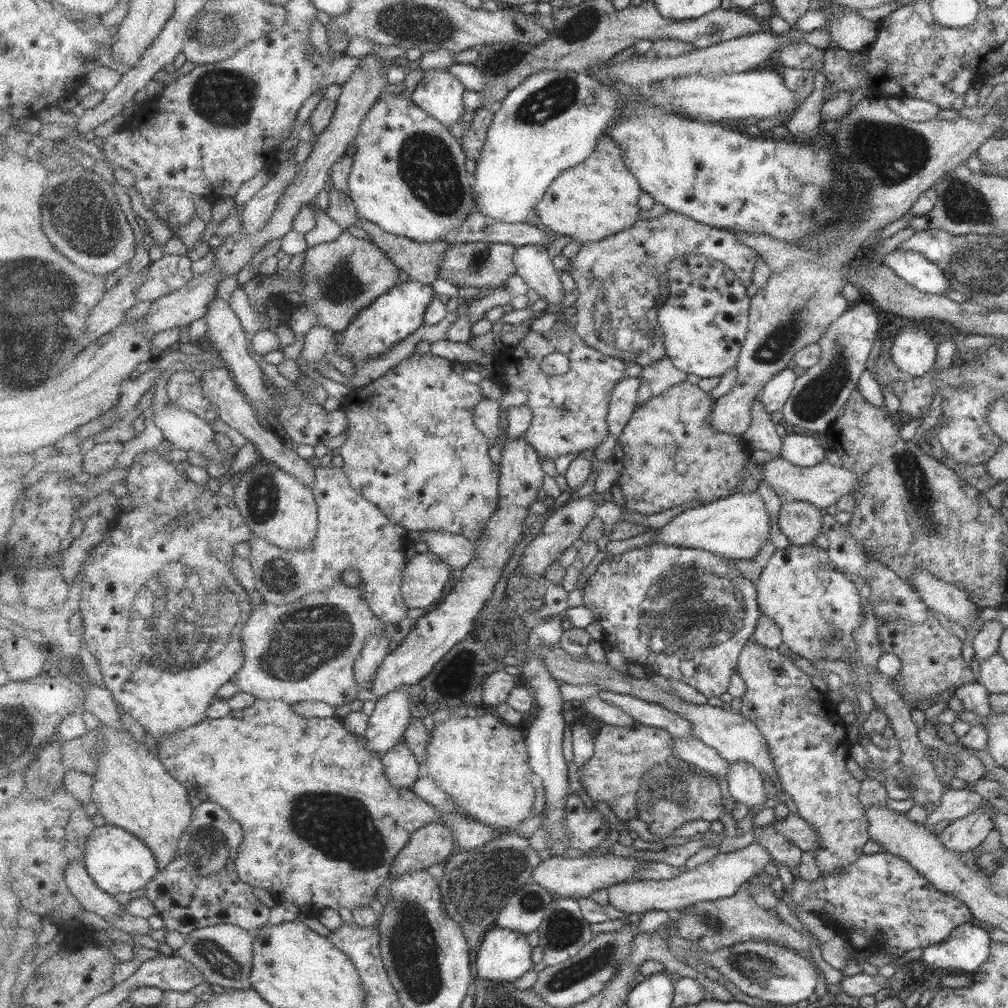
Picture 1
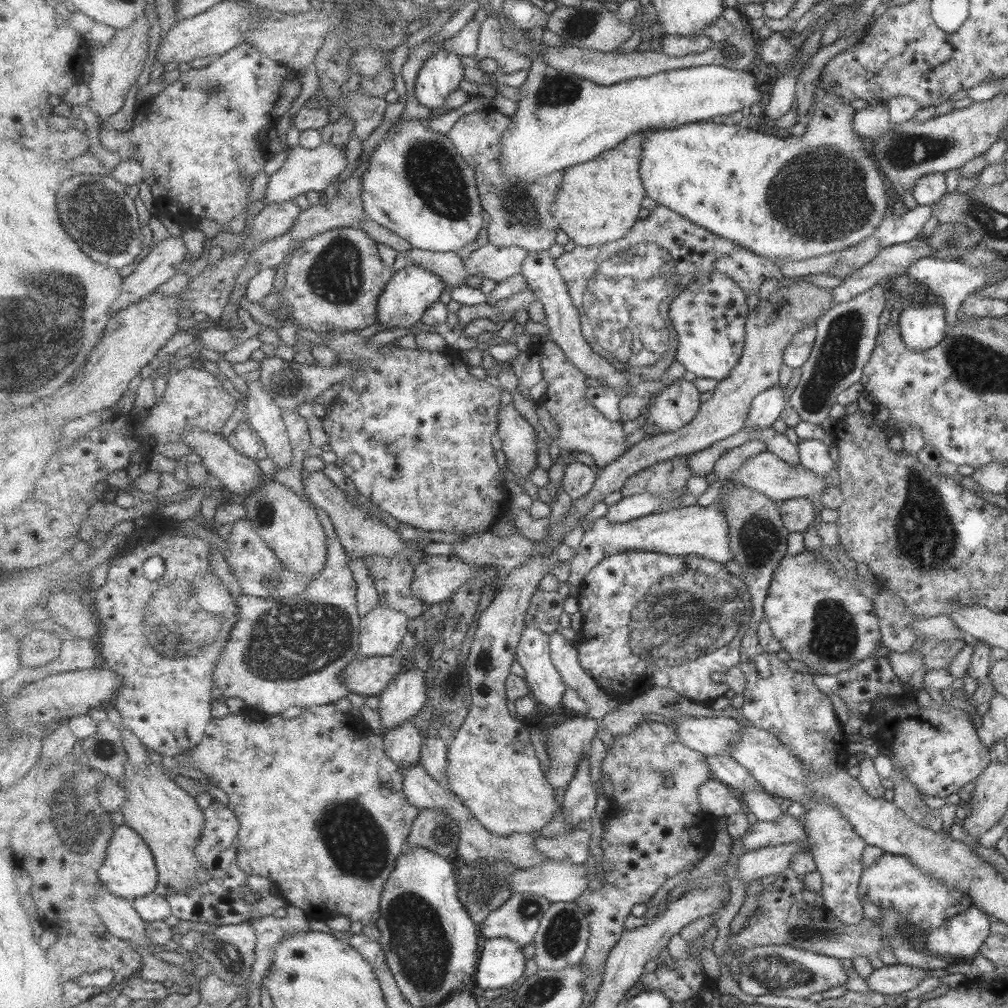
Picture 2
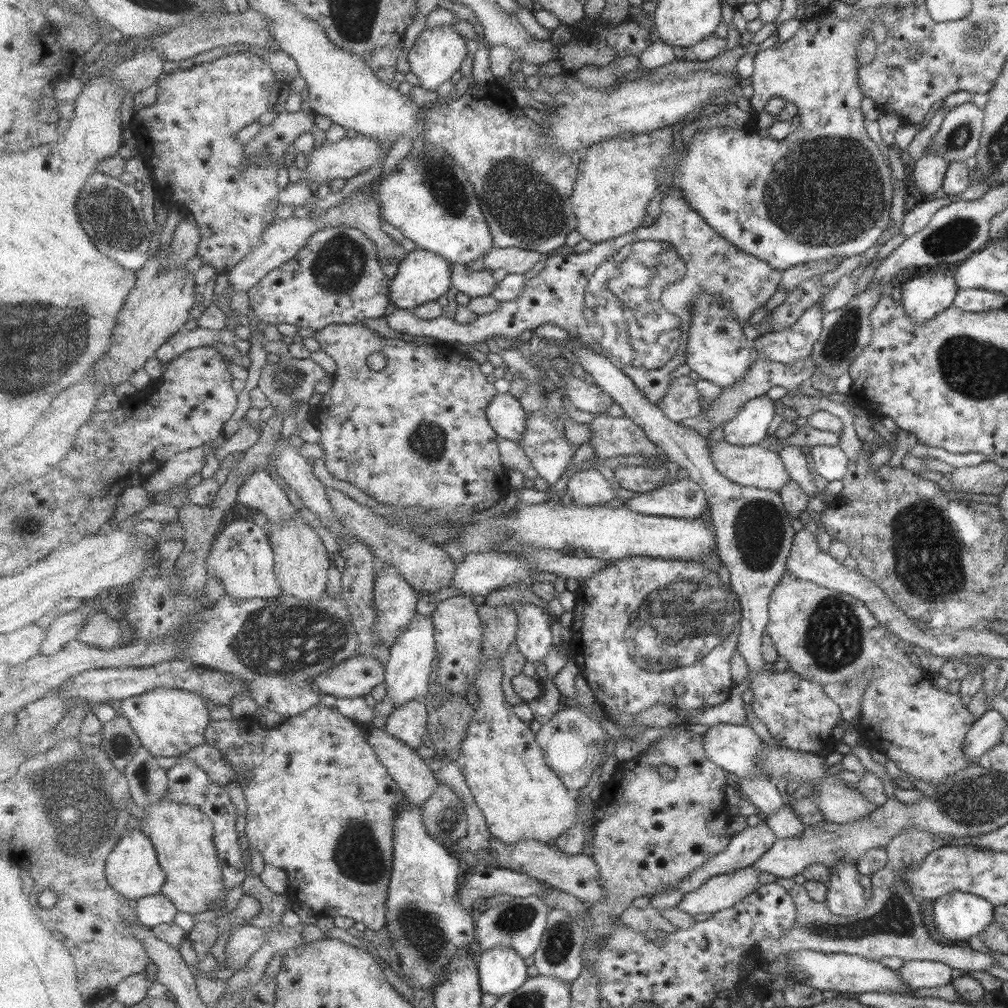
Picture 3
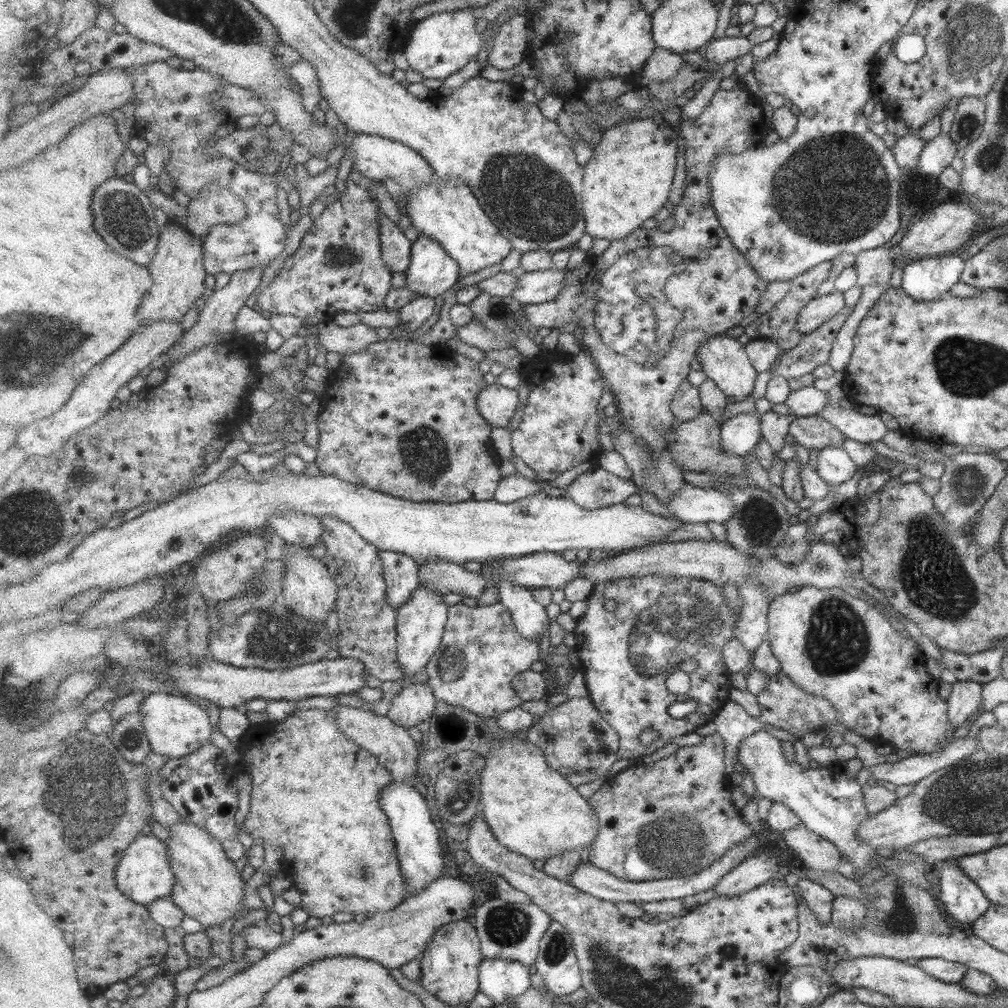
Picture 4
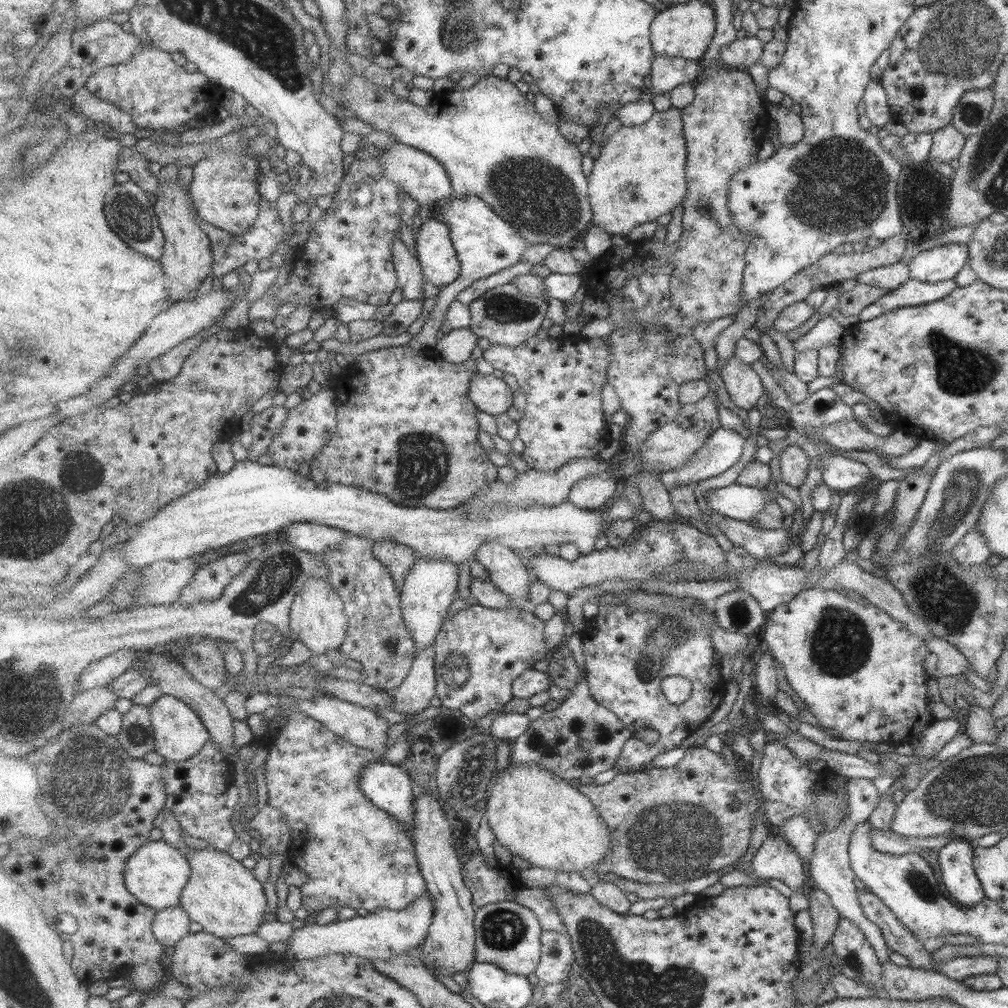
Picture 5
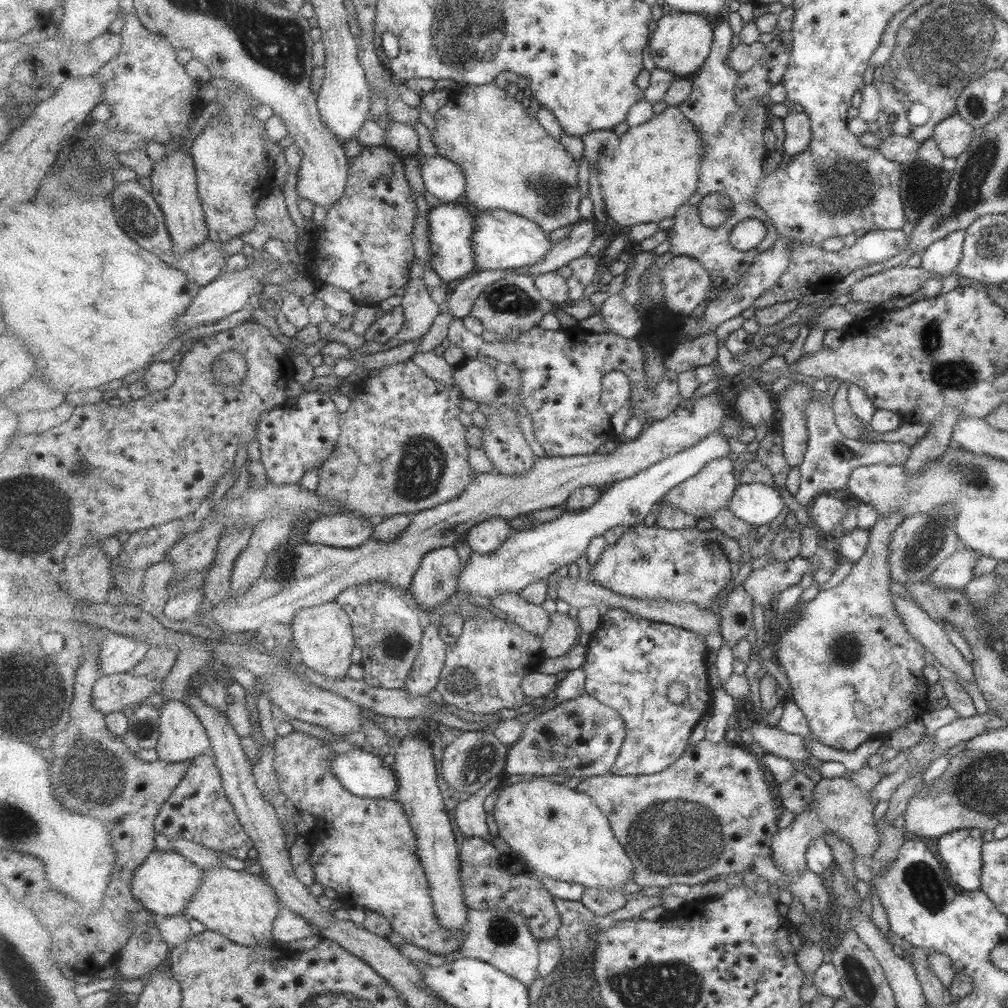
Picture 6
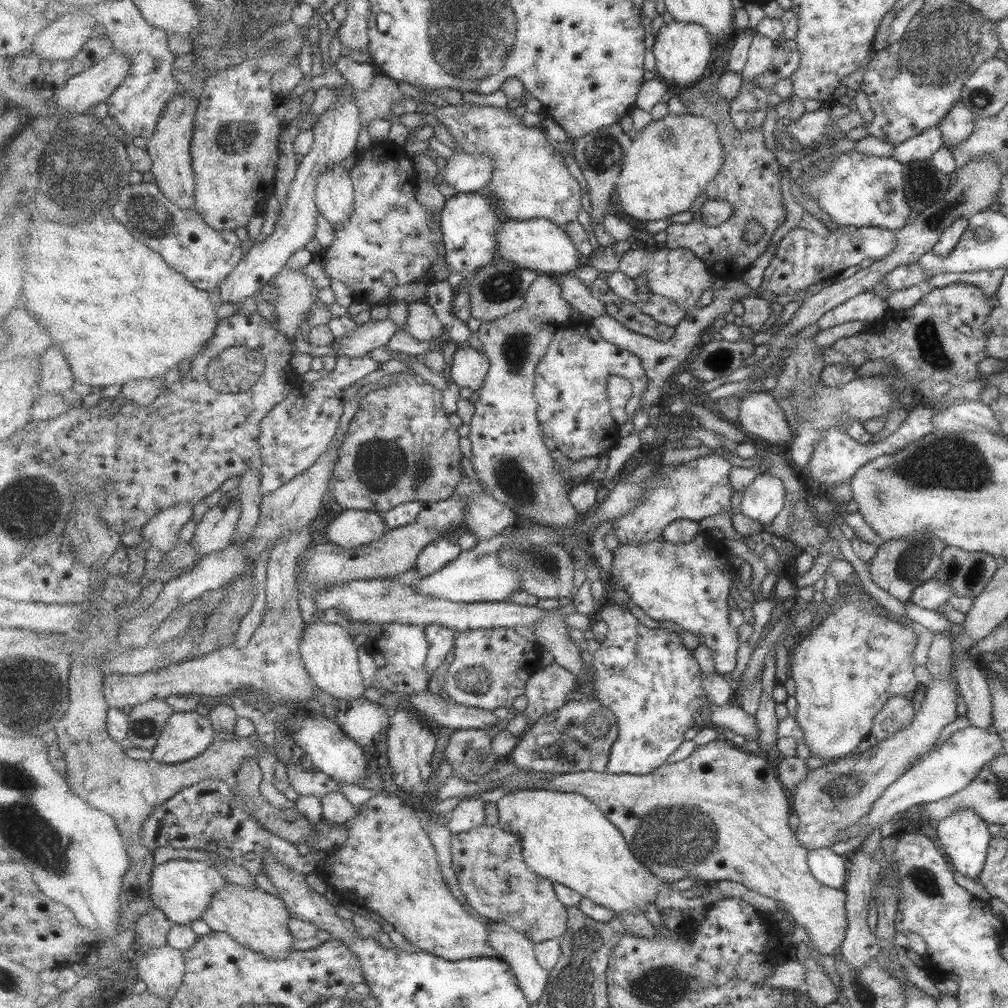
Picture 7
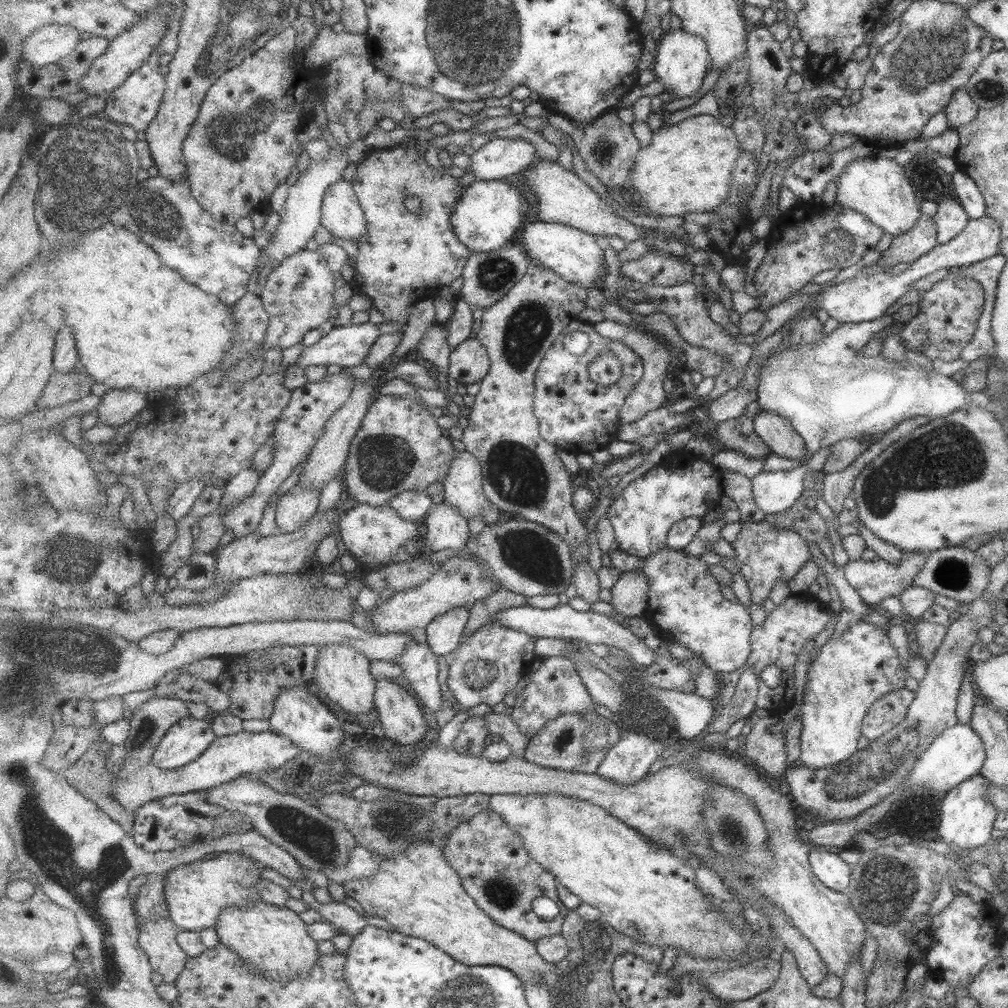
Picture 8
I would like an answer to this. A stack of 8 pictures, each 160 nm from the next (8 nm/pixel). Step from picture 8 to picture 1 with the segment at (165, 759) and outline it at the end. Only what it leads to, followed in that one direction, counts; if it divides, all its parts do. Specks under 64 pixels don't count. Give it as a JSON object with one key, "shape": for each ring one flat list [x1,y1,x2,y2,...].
{"shape":[[158,450,137,454,128,469,129,474,127,474,127,482,125,485,128,489,127,495,130,496,132,509,127,513,121,512,118,517,111,520,111,528,109,529,107,536,105,536,105,538,97,544,97,546,93,549,93,552,89,555,89,558,87,558,83,566,81,566,82,581,80,582,80,586,75,585,75,587,79,588,81,597,80,614,82,615,82,624,85,630,83,634,83,642,85,643,88,652,93,655,98,662,100,672,103,677,103,686,112,693,113,698,120,704,122,710,127,712,135,721,137,721,144,729,144,732,151,734,151,736,158,741,161,738,169,738,171,734,179,734,179,732,183,732,183,730,189,730,191,726,199,726,201,722,208,718,207,712,209,710,209,706,213,700,217,699,217,692,219,692,219,688,221,688,221,686,225,686,227,682,230,682,231,679,233,679,233,677,235,677,235,675,243,669,243,665,245,665,245,651,242,632,244,632,245,625,252,617,252,612,256,609,256,606,251,604,247,590,241,586,241,584,237,581,237,578,233,575,233,573,231,573,229,564,231,564,231,560,233,560,233,556,235,556,235,546,237,546,237,544,241,544,241,542,248,542,248,540,254,535,254,532,248,525,244,514,241,514,240,508,236,505,236,499,233,496,221,496,221,493,209,490,203,483,197,484,197,482,192,482,190,476,185,478,185,476,179,472,179,468,175,466,175,462,167,462,167,460,164,460,163,457,158,454]]}

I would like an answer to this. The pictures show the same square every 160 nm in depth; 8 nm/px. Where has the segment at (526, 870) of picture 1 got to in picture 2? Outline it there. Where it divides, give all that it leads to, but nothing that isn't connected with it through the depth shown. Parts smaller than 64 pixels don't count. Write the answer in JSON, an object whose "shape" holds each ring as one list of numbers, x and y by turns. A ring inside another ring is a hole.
{"shape":[[584,827,559,838,538,836,534,841,538,851,551,861,571,859,574,863,583,865,589,858,589,842,591,842,589,834,589,829],[484,858,473,864,467,864,460,859,457,859,457,862,455,862,454,871,458,880,459,900,467,909,474,923,481,928,487,917,501,908,514,895,515,892,509,884,508,878,517,868,507,861,498,861,494,858]]}

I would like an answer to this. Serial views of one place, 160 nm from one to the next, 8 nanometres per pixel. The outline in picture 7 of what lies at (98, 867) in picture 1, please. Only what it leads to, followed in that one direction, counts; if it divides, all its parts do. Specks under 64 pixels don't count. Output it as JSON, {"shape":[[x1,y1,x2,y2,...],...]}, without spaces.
{"shape":[[169,859,154,866,151,877,152,903,163,911,170,921,179,925,190,925,193,920,202,918,203,913,210,907,212,896,227,883,228,880,208,859]]}

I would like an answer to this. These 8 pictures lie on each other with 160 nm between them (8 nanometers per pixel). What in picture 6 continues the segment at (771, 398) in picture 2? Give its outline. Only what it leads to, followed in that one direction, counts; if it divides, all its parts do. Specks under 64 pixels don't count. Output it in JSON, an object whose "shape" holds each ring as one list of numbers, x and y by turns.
{"shape":[[720,432,710,434,699,444,662,460,633,478,612,483,610,488,591,506,580,512,568,512,559,518,545,521,539,527,526,529,512,535,491,554,474,552,470,562,465,563,460,576,458,592,494,597,499,593,517,593,529,584,543,580,560,571,575,560,579,560,595,536,603,536,616,526,632,527,651,521,657,504,668,496,676,486,701,473,709,463,731,454,729,437]]}

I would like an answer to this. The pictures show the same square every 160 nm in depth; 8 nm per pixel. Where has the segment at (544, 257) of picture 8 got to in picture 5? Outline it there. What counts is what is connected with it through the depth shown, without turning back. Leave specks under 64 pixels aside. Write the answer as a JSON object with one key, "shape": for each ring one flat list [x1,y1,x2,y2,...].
{"shape":[[469,194,467,198,453,196,450,199,449,205,439,203,432,207,432,217,441,217,441,221,449,225,453,247,457,251,457,257,461,260,462,273,453,284,441,288,428,320,414,330,413,339,407,346,413,347,415,350,435,348,438,343,437,332,443,326,443,320,447,318,450,304,455,301,460,292,468,289,474,282,480,281,482,278,516,266,521,262,523,252,529,247,527,241,509,223,505,223,505,219,497,215,483,199,473,196,473,194]]}

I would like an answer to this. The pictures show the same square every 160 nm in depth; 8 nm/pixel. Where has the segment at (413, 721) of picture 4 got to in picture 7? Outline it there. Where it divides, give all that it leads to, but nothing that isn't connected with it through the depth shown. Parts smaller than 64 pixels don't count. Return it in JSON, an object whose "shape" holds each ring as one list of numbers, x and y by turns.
{"shape":[[438,624,425,626,424,631,430,644,427,662,425,662,425,673,433,678,433,674,445,664,447,654,451,652,453,645,455,648,457,632]]}

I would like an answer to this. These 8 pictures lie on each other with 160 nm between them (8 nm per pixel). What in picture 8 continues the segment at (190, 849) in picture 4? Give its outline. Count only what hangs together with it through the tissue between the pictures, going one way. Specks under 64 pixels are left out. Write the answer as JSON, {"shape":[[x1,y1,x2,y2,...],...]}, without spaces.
{"shape":[[265,901,248,907,226,906,217,917,216,932,219,942,239,953,245,962,255,965,260,973,274,979,300,977,321,958,317,941,309,936,307,924,299,918,299,913]]}

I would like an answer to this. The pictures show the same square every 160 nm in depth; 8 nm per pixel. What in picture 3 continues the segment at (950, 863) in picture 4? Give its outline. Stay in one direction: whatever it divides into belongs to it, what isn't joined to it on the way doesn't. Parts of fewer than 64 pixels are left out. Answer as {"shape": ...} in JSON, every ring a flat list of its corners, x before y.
{"shape":[[952,890,932,902,933,924,941,940,949,945,968,945,971,936,981,935,992,922,992,903,974,894]]}

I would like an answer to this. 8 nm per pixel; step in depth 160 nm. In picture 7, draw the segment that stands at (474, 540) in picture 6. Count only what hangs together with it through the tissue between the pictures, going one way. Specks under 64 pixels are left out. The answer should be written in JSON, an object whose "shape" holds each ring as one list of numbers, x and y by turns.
{"shape":[[464,476,455,495,466,498,467,529,480,541,491,540,515,528,517,513,487,493,476,480]]}

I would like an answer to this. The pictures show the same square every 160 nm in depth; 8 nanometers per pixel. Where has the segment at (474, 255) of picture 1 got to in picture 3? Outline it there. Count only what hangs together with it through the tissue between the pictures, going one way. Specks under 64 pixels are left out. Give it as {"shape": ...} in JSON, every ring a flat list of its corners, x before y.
{"shape":[[495,247,485,256,484,269,503,269,508,274,526,274,533,270,542,258,543,255,535,250]]}

